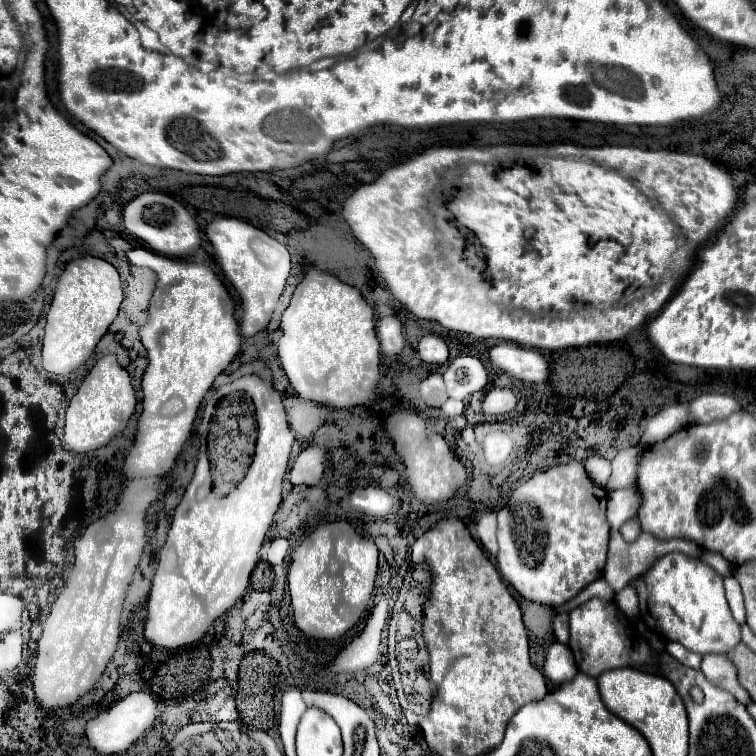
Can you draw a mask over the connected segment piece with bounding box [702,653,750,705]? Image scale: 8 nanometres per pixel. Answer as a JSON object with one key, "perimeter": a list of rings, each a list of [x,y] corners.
{"perimeter":[[[710,653],[702,659],[702,673],[708,677],[710,683],[714,683],[720,689],[726,689],[732,693],[740,703],[748,703],[750,697],[746,689],[740,689],[740,683],[736,679],[736,665],[726,653]]]}

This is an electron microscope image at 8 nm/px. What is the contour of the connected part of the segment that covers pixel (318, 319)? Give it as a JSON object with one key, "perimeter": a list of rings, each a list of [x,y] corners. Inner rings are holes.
{"perimeter":[[[308,271],[306,277],[294,289],[288,309],[282,313],[282,337],[278,341],[278,357],[282,369],[294,389],[294,393],[306,401],[322,403],[332,409],[352,409],[358,405],[372,405],[372,397],[378,385],[380,343],[374,331],[374,311],[362,299],[356,287],[338,281],[330,273]]]}

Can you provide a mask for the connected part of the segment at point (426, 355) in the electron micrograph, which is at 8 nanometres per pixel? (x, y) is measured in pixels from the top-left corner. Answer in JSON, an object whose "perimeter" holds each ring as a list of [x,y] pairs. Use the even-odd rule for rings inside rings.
{"perimeter":[[[424,335],[416,347],[420,359],[424,363],[434,363],[434,365],[444,365],[448,361],[448,347],[438,335]]]}

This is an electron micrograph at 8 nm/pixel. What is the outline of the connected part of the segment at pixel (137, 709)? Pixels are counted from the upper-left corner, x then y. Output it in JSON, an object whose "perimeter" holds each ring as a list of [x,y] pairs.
{"perimeter":[[[144,691],[126,695],[124,699],[114,703],[108,711],[102,711],[100,715],[96,715],[94,719],[86,723],[86,737],[88,737],[90,747],[94,747],[100,755],[112,755],[112,753],[126,751],[134,741],[138,741],[144,735],[148,727],[152,727],[156,719],[156,707],[158,707],[158,701]]]}

